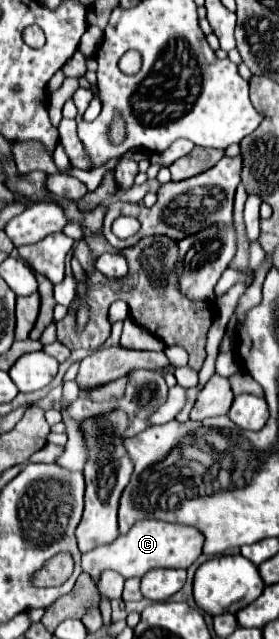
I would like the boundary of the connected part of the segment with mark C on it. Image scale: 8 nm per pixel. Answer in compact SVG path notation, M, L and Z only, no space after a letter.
M145 519L135 523L127 535L119 535L113 543L95 547L93 551L85 553L83 571L89 573L91 579L97 579L101 577L103 571L111 569L129 579L129 577L143 577L147 571L159 567L187 569L201 555L201 547L203 547L203 535L195 527Z

